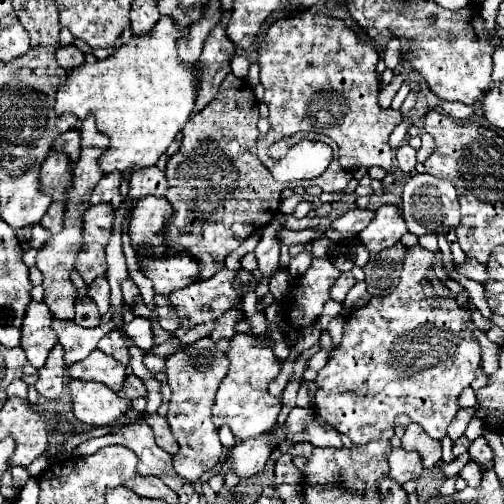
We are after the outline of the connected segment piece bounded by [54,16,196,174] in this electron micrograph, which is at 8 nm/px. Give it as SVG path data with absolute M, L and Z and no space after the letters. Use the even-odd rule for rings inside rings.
M162 16L150 34L144 36L132 36L128 44L122 44L120 48L114 48L114 52L104 58L96 60L94 64L80 64L68 70L66 84L60 86L64 90L56 92L56 114L72 114L78 118L78 124L74 126L80 130L84 118L90 114L96 118L96 128L104 136L110 138L108 150L100 156L100 168L108 172L132 172L134 168L146 168L154 166L160 154L166 152L166 148L176 138L178 130L184 128L188 122L194 100L196 100L196 66L186 68L176 58L176 40L180 36L186 36L186 28L178 26L172 18Z

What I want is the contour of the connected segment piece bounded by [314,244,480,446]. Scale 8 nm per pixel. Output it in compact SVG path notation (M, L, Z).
M420 244L408 248L408 250L406 250L404 268L402 268L402 276L400 276L400 284L394 288L394 292L392 292L390 296L386 296L386 298L372 296L372 300L370 300L364 308L354 310L354 312L346 318L346 322L344 322L344 336L342 336L340 346L334 350L332 358L328 360L328 364L318 372L320 390L316 392L314 410L316 410L316 414L322 416L334 430L338 430L340 434L346 434L346 436L352 440L354 446L364 446L364 444L368 444L368 442L372 442L372 440L376 440L376 438L388 438L388 440L390 440L390 438L394 436L394 430L392 430L394 426L392 426L392 422L394 422L394 418L396 418L398 414L410 416L412 422L420 424L420 426L426 430L426 434L428 434L430 438L442 440L442 436L446 434L448 424L452 422L452 418L454 418L456 412L458 412L458 402L456 402L458 394L460 394L464 388L468 388L470 382L472 382L474 376L476 376L476 368L480 366L480 346L478 346L476 338L472 336L472 326L474 326L474 322L472 322L472 318L470 318L470 310L468 310L468 308L460 308L460 306L456 304L456 300L452 300L452 298L438 298L438 296L426 296L426 294L424 294L422 278L428 276L430 270L434 270L434 264L432 264L432 262L434 262L434 252L422 248Z

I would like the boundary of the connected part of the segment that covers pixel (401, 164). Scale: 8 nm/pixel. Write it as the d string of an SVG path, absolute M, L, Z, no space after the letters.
M402 144L398 150L396 150L396 160L398 160L398 168L402 172L412 172L416 168L416 150L408 144Z

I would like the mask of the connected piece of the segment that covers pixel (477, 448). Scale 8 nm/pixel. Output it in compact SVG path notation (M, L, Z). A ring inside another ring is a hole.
M480 436L480 438L472 440L472 442L470 442L468 452L470 452L470 456L472 456L480 466L484 466L484 464L492 462L492 450L490 450L490 446L488 446L488 442L486 442L486 438L484 438L484 436Z

